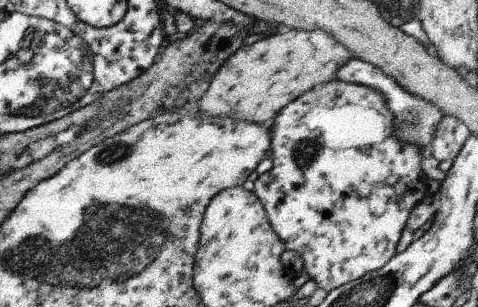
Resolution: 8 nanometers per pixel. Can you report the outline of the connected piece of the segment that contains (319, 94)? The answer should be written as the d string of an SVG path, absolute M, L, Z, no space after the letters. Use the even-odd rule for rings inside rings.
M333 79L327 83L320 83L310 90L304 91L298 95L293 101L283 106L278 114L269 123L271 129L271 147L272 151L272 166L268 171L261 173L258 176L252 177L253 190L255 197L263 206L266 213L266 218L269 227L274 231L274 234L282 241L284 249L293 251L295 255L301 258L302 271L305 271L316 287L321 287L323 291L331 291L337 289L344 283L359 279L362 275L373 270L378 270L395 255L395 245L399 241L401 230L407 223L409 212L422 200L425 196L425 191L428 191L428 182L426 176L421 173L421 158L427 155L425 149L419 149L411 144L403 144L398 142L394 136L392 113L386 106L385 98L382 93L379 93L375 88L367 87L354 83L347 83L340 79ZM421 175L421 189L415 189L411 183L417 181Z

